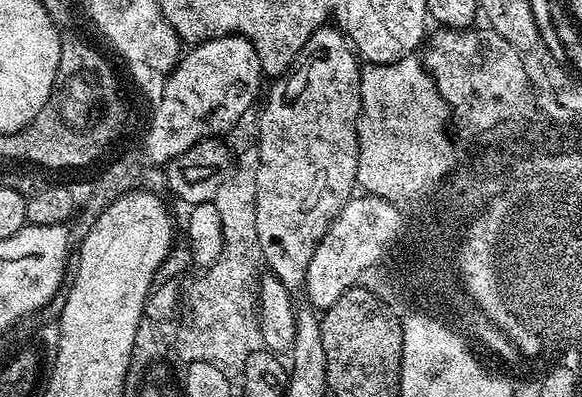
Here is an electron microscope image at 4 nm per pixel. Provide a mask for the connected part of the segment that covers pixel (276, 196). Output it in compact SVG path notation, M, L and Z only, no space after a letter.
M335 27L318 29L295 56L291 68L274 82L259 113L256 229L266 268L288 291L302 290L314 249L357 189L361 65L352 46Z

